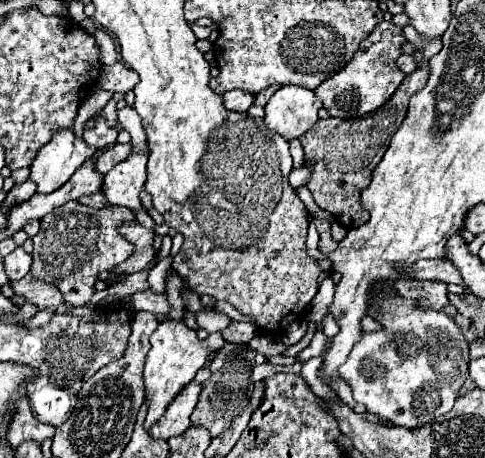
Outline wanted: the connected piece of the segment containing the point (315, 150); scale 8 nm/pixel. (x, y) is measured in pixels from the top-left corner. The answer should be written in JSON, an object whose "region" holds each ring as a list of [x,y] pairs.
{"region":[[[405,27],[403,33],[405,33],[405,39],[415,45],[415,51],[423,53],[423,63],[419,65],[419,71],[405,77],[403,85],[393,93],[389,103],[385,103],[377,111],[373,111],[365,117],[357,117],[357,119],[335,119],[335,117],[319,119],[307,133],[303,133],[303,137],[299,137],[303,151],[305,151],[305,161],[313,163],[311,177],[307,181],[307,189],[311,191],[313,201],[321,209],[329,211],[333,215],[333,219],[347,229],[367,223],[369,213],[361,205],[361,191],[371,183],[371,173],[377,167],[377,163],[381,161],[381,157],[385,155],[391,135],[397,131],[397,127],[405,119],[409,99],[425,87],[427,77],[429,77],[431,55],[441,51],[441,39],[427,41],[413,27]]]}

